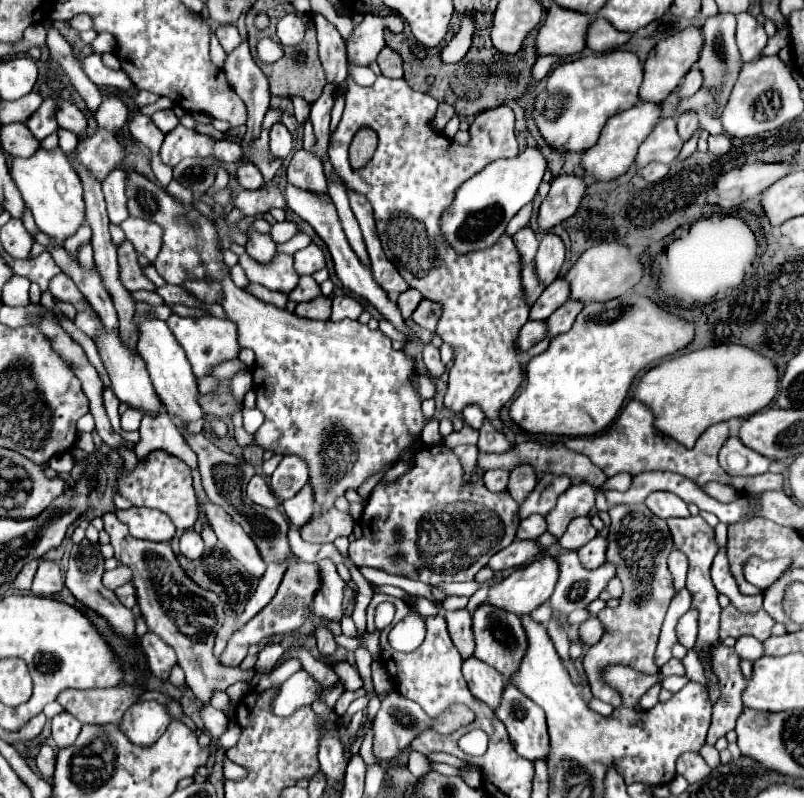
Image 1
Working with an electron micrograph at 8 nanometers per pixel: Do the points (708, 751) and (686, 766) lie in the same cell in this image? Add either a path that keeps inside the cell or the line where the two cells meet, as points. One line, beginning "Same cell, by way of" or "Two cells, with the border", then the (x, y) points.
Two cells, with the border (698, 756), (704, 758), (704, 761), (706, 761), (706, 763), (713, 769)

